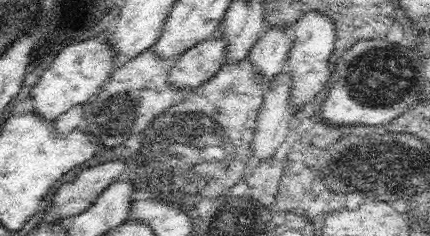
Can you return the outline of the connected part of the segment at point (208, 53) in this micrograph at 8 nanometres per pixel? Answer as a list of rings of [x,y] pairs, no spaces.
[[[217,30],[176,59],[169,72],[168,84],[179,91],[198,88],[227,63],[226,41]]]

